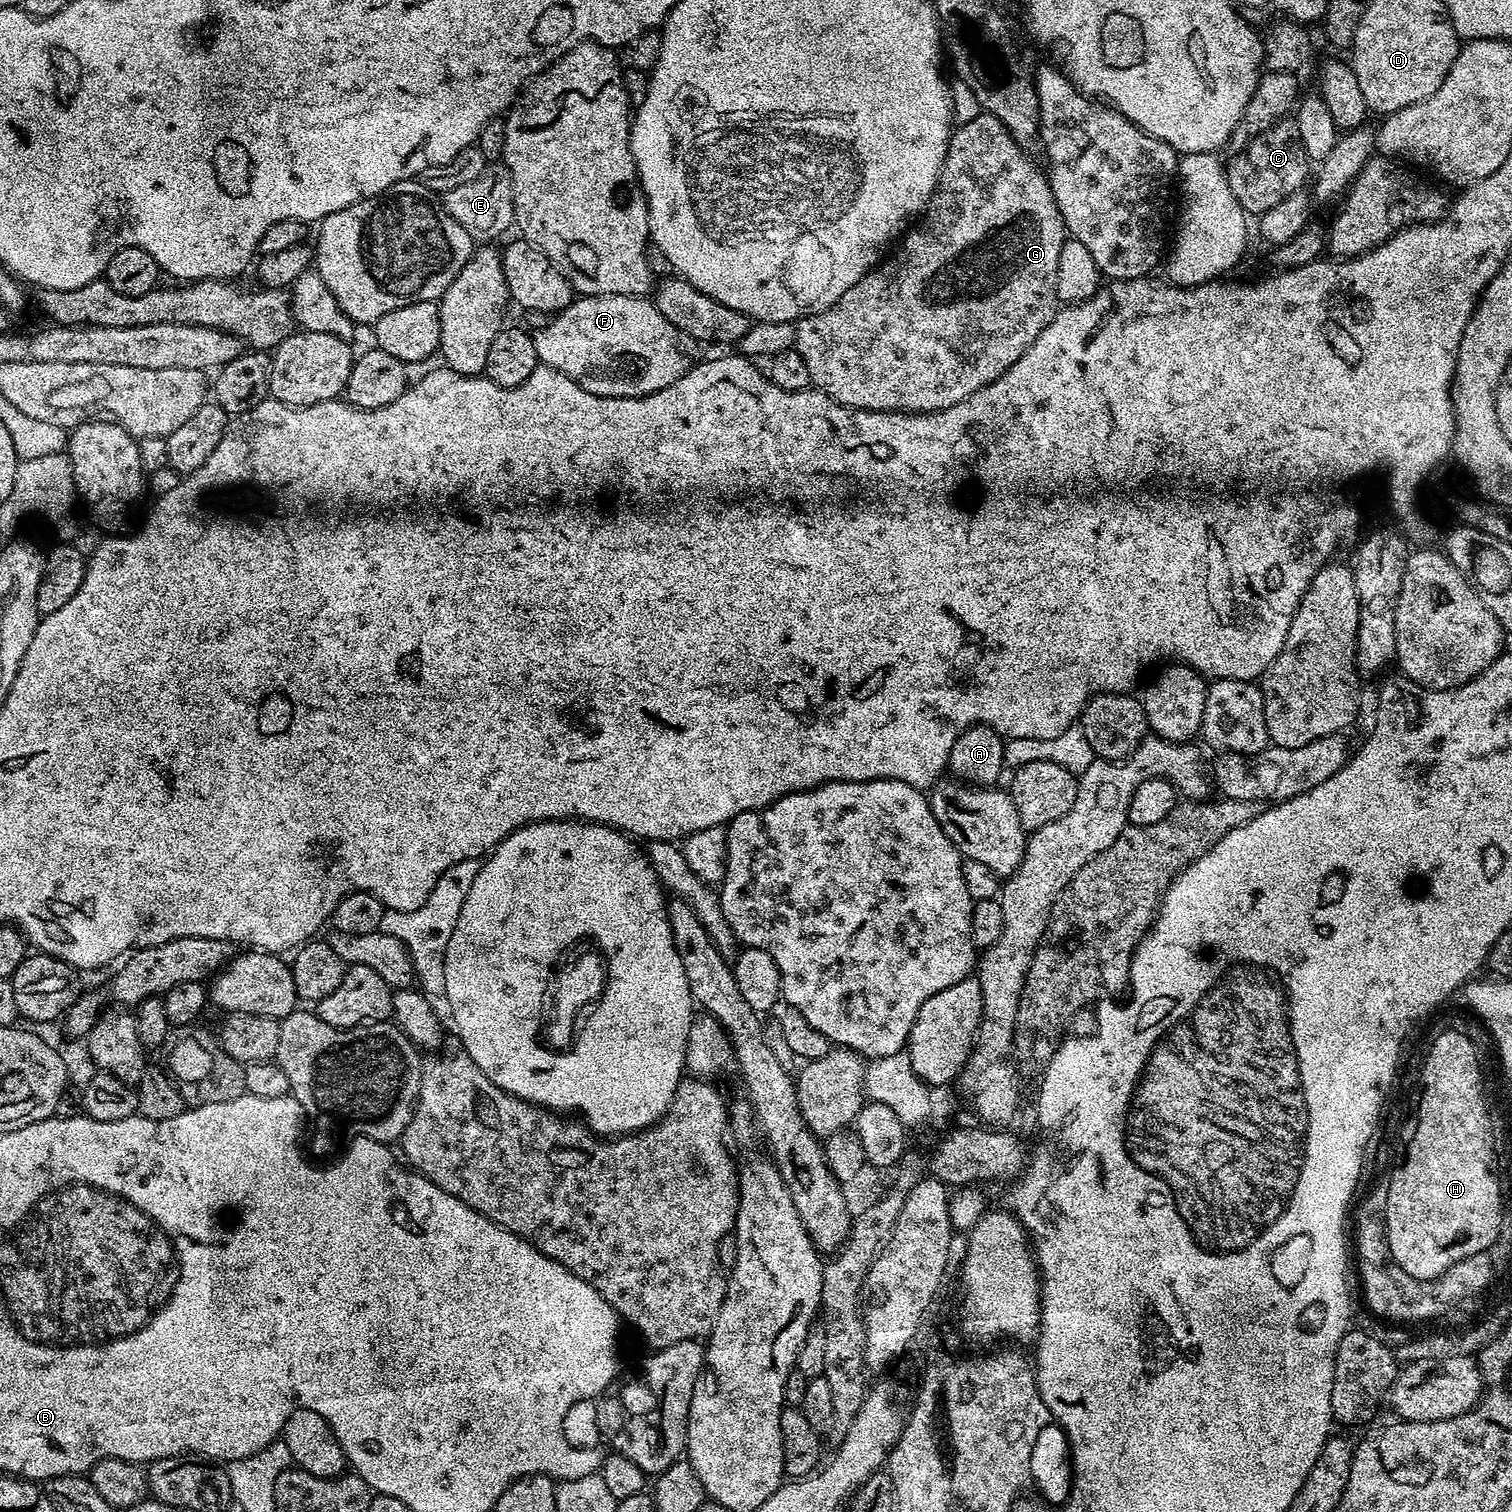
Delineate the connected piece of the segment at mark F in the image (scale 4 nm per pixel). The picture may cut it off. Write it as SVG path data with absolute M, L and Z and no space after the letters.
M580 296L563 312L555 313L532 341L541 365L557 368L568 376L571 372L584 372L588 364L610 362L620 352L640 352L640 356L648 356L648 364L656 372L656 384L652 384L656 391L682 378L698 360L694 337L678 330L651 299L642 296Z

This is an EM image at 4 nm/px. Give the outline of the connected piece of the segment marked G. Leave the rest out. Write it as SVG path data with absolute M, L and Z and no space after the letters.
M981 114L970 122L960 124L952 133L948 141L948 157L940 171L940 182L936 192L929 200L926 211L917 228L909 227L903 237L904 245L896 252L892 265L881 263L867 272L857 284L838 302L829 308L817 310L812 316L803 316L795 321L796 326L796 352L806 358L806 370L810 370L811 387L825 392L839 404L848 408L861 408L867 412L936 412L942 408L949 408L958 402L968 400L970 394L982 390L990 382L997 380L1050 326L1056 317L1058 301L1056 298L1056 279L1058 278L1058 254L1062 254L1062 246L1066 239L1064 219L1056 205L1052 193L1052 184L1047 175L1032 161L1033 157L1023 152L1014 142L1010 130L998 122L998 118Z

